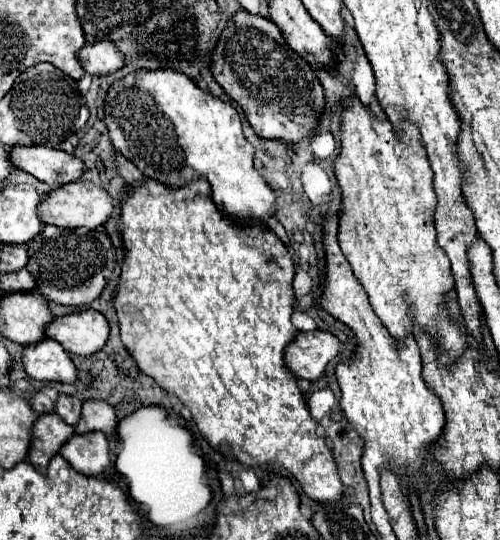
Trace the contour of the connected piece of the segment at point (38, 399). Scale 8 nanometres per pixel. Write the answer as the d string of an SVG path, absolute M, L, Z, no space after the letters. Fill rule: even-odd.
M43 387L39 393L33 395L31 405L33 405L33 409L35 409L37 415L45 415L45 413L53 413L55 411L57 399L59 399L59 391L57 389Z

